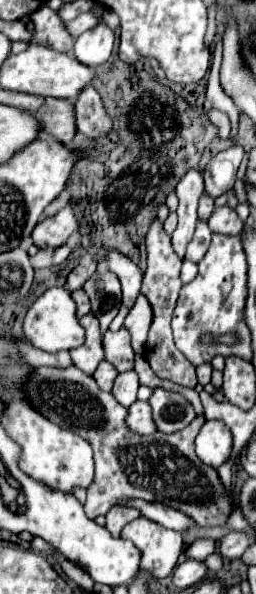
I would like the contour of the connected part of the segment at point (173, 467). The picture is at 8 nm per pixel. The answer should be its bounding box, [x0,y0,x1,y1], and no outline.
[23,367,237,527]

